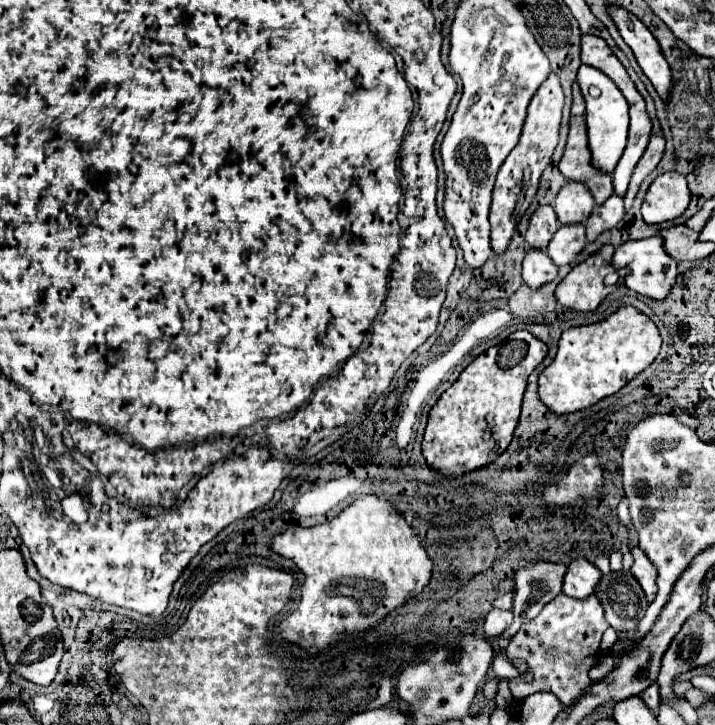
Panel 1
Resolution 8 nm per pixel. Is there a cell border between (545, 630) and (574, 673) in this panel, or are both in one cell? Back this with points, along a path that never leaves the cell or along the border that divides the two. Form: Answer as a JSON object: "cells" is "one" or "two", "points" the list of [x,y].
{"cells":"one","points":[[560,649]]}

